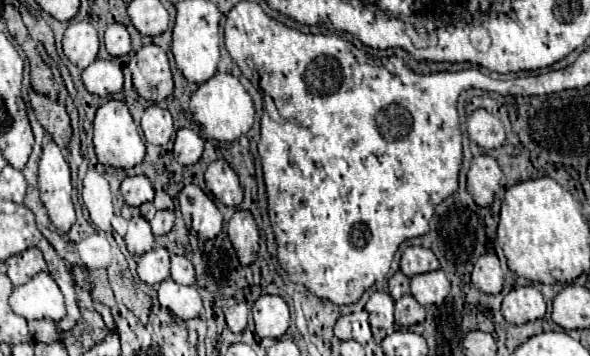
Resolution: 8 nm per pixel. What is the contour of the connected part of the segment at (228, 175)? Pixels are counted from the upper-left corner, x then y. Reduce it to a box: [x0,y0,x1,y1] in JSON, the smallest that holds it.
[206,160,242,206]

